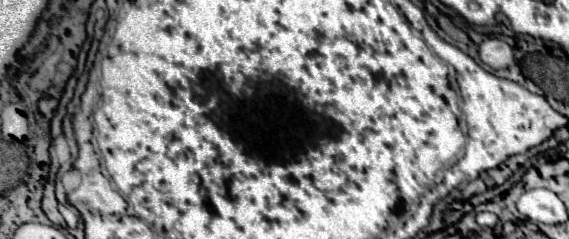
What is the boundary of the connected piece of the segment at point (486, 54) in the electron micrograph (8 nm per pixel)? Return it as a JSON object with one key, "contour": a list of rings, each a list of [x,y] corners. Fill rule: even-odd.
{"contour":[[[486,38],[480,46],[478,46],[478,54],[480,54],[480,60],[498,70],[498,68],[508,68],[508,66],[514,66],[516,60],[514,60],[514,52],[512,48],[498,40],[498,38]]]}

